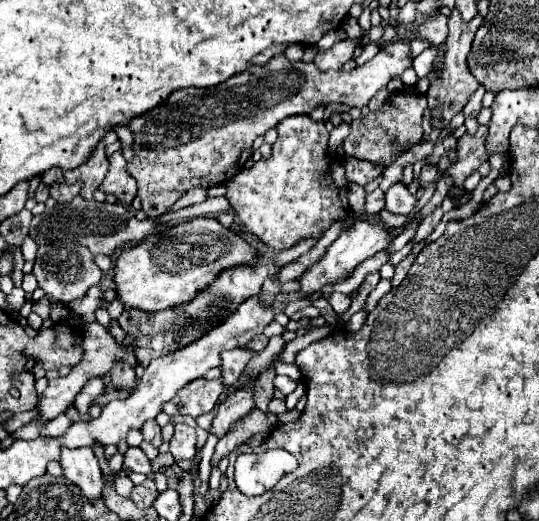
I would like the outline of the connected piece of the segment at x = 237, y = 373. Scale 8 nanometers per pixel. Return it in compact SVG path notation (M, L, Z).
M234 348L222 352L222 378L226 386L232 386L242 376L254 354L256 352L248 348Z

